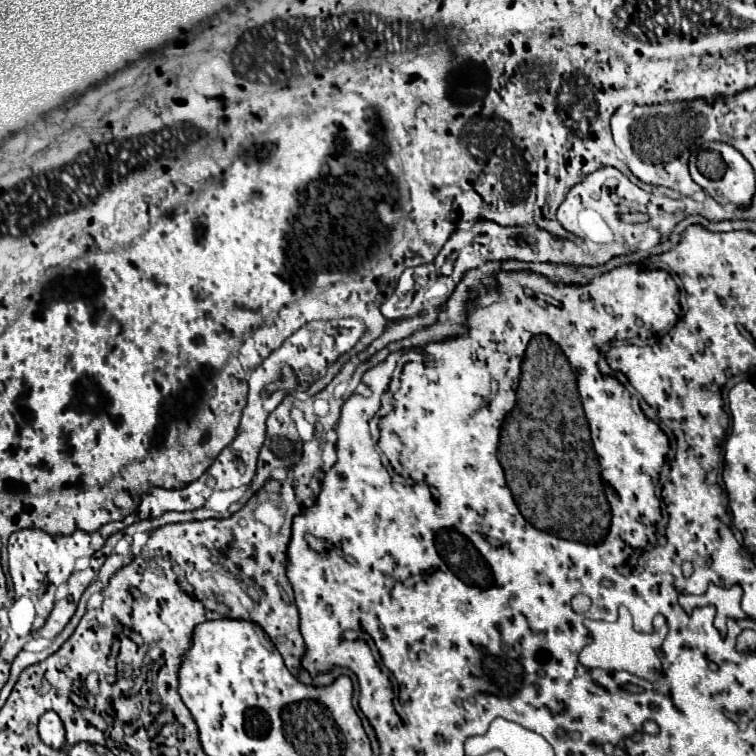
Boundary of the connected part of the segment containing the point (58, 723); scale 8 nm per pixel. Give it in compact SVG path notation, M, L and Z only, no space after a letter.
M44 712L38 722L38 736L46 746L52 746L54 750L62 750L66 746L64 736L64 724L56 712Z

